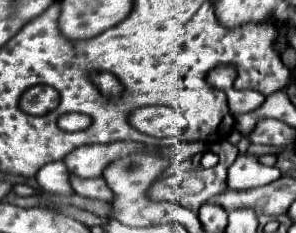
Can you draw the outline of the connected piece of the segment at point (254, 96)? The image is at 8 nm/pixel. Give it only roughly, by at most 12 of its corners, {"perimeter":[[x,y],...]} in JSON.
{"perimeter":[[231,87],[229,109],[233,117],[255,111],[265,101],[257,91]]}

